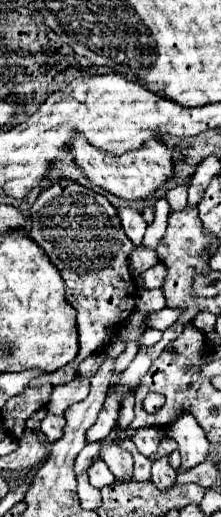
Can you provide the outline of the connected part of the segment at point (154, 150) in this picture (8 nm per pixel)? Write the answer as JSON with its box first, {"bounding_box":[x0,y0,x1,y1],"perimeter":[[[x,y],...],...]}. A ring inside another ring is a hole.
{"bounding_box":[70,133,174,199],"perimeter":[[[76,133],[70,149],[72,149],[74,161],[82,167],[84,175],[92,181],[92,185],[98,185],[98,187],[106,189],[108,193],[114,193],[122,199],[150,197],[174,173],[172,171],[174,161],[172,161],[170,149],[158,139],[148,139],[140,149],[132,149],[118,157],[110,157],[106,151],[90,145],[82,133]]]}

